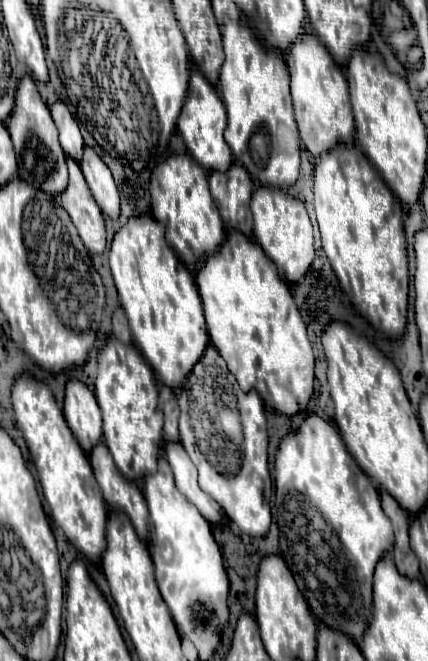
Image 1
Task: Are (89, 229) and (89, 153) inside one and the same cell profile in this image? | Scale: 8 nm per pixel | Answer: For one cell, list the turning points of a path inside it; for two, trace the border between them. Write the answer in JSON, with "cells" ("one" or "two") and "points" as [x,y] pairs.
{"cells":"two","points":[[79,162],[86,183],[107,220]]}

